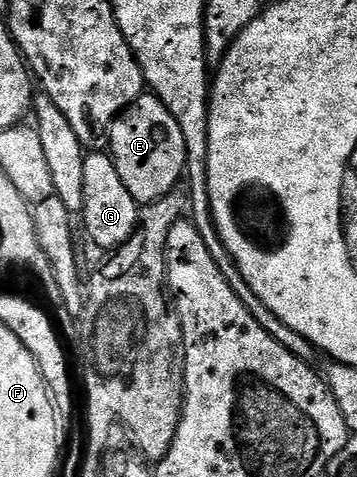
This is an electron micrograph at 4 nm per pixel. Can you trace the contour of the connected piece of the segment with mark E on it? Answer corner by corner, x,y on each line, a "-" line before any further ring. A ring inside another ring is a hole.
143,94
138,97
138,101
129,104
119,116
114,119
114,124
108,133
108,155
114,159
116,174
120,174
128,194
140,206
149,206
158,200
166,200
169,192
178,184
178,179
183,179
186,170
186,148
184,134
181,133
180,126
169,110
153,94

